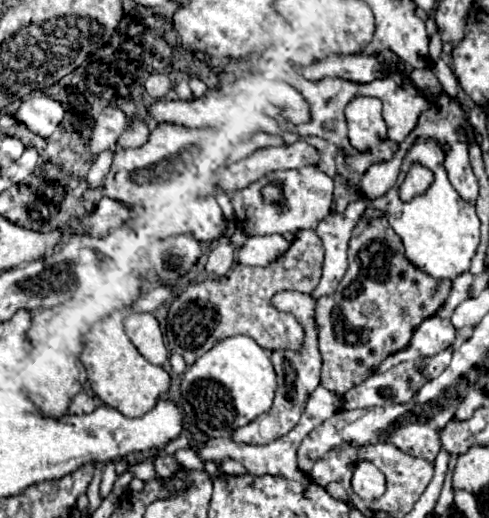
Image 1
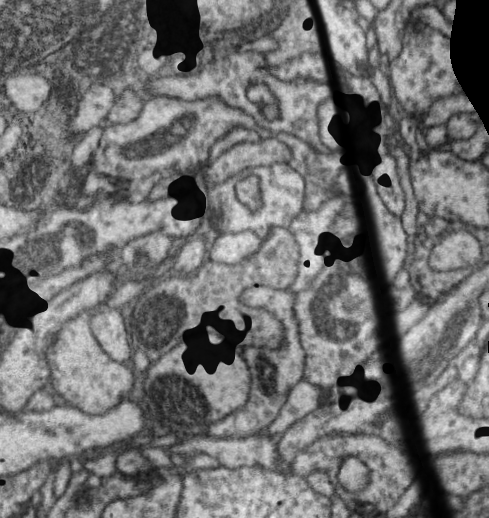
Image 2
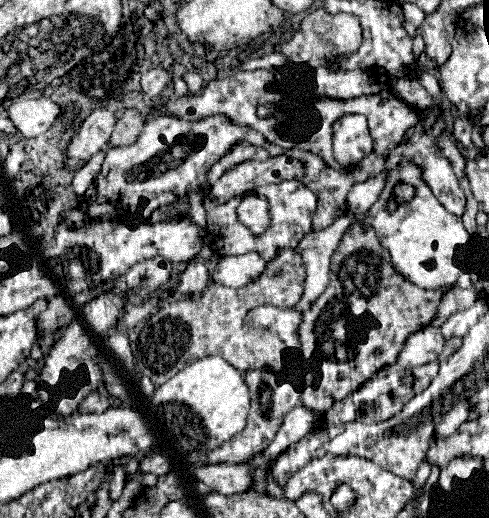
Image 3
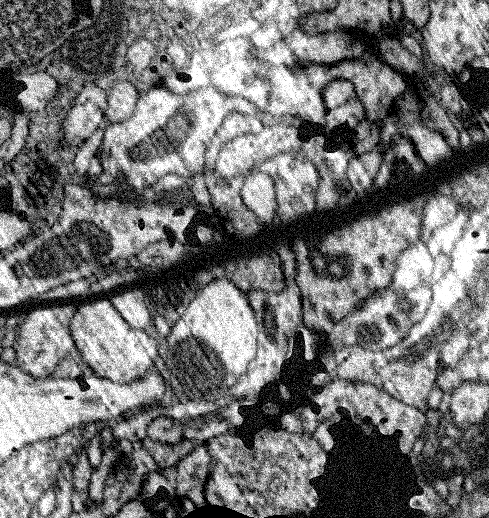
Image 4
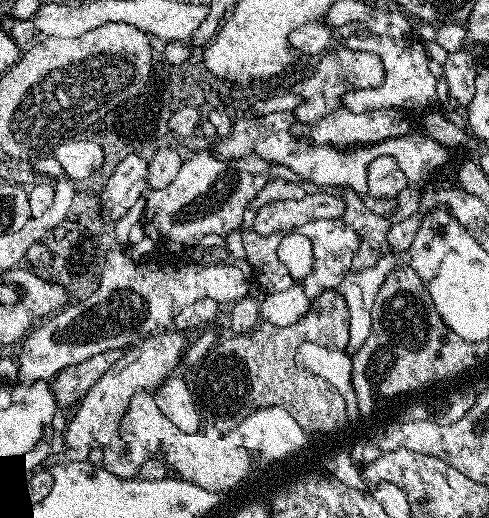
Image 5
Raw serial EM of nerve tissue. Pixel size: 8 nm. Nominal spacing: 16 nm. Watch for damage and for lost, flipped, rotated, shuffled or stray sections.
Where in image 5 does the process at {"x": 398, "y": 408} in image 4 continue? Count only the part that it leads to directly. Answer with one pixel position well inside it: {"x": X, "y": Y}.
{"x": 445, "y": 503}

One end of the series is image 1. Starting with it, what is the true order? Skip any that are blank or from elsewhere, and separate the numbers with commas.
1, 2, 3, 4, 5

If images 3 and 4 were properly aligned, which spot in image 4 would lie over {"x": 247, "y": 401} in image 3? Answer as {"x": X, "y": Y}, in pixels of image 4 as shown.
{"x": 254, "y": 325}

